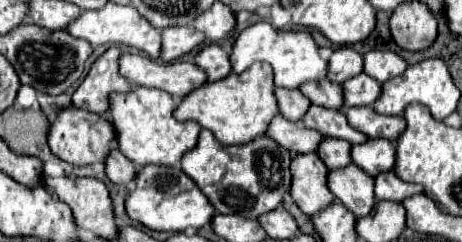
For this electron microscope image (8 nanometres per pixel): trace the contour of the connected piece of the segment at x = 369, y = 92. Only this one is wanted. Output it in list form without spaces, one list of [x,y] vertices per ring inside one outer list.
[[[359,74],[357,78],[349,78],[343,82],[343,92],[345,92],[345,108],[351,106],[371,106],[375,98],[379,98],[379,88],[381,84],[375,82],[375,78],[367,74]]]

